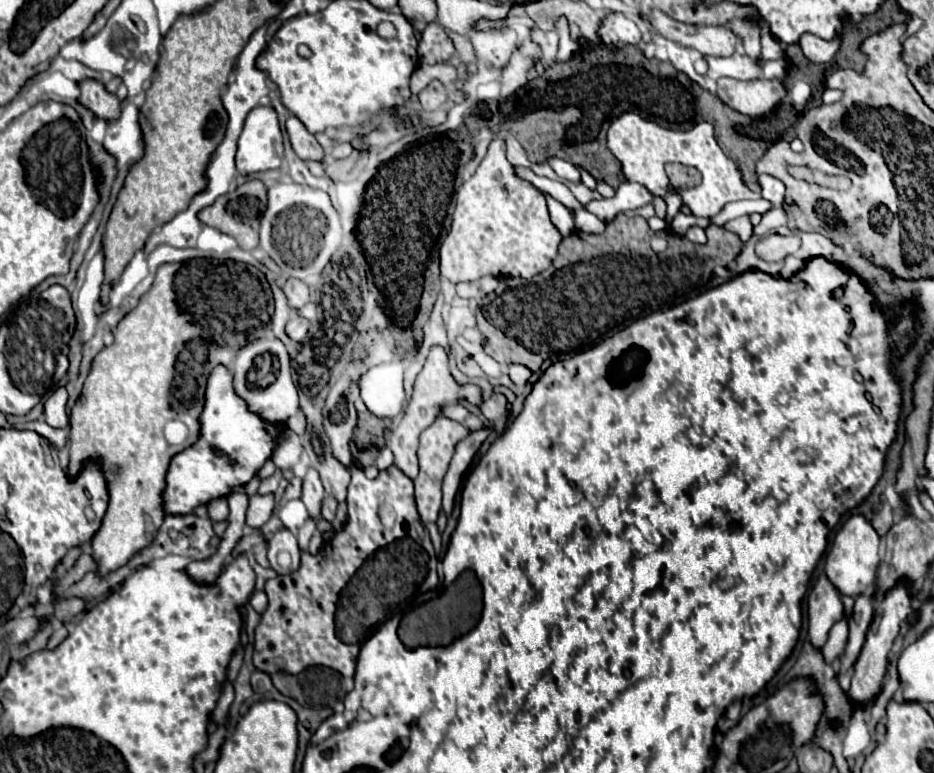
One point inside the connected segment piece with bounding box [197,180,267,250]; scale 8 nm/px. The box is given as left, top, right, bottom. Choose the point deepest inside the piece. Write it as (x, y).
(237, 213)

